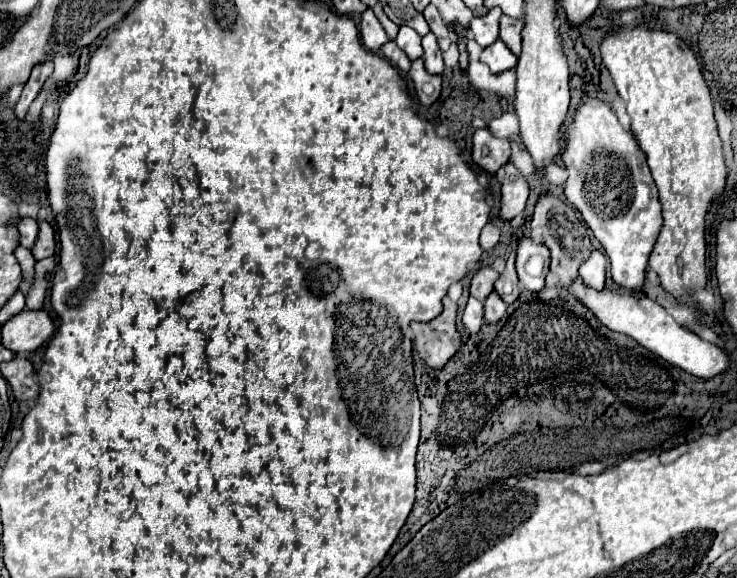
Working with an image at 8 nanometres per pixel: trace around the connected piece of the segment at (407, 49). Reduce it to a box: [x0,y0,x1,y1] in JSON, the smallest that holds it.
[395,26,423,60]

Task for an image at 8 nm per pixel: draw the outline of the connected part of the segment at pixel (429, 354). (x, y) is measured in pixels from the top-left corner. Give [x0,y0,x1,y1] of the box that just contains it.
[411,298,461,370]

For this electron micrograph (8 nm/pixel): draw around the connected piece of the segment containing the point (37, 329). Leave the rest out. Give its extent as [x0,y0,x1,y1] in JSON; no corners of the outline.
[3,310,55,352]

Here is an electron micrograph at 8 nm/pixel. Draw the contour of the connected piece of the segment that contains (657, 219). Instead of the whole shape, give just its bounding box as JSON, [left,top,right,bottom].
[561,98,663,290]

